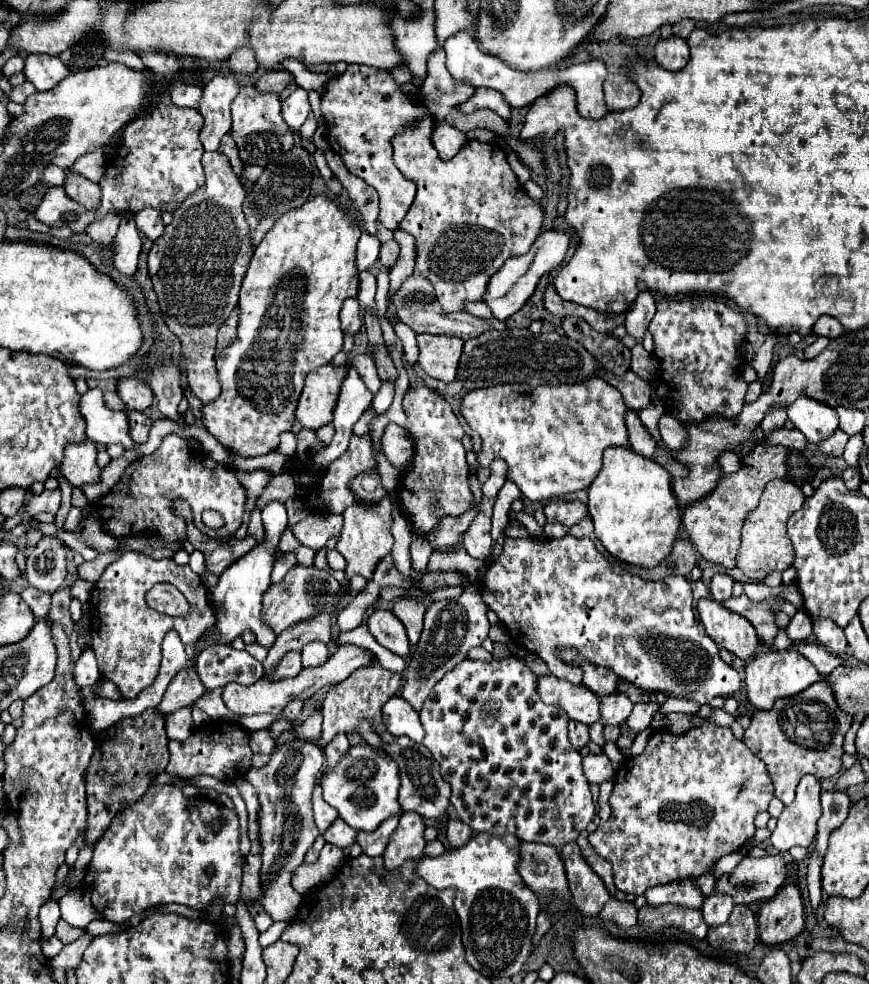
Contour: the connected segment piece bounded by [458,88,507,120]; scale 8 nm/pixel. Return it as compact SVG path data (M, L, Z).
M478 88L474 98L466 100L466 104L460 104L458 110L464 110L464 114L470 114L472 110L480 110L480 108L488 108L494 110L496 114L505 120L505 108L507 103L502 94L498 91L490 90L490 88Z

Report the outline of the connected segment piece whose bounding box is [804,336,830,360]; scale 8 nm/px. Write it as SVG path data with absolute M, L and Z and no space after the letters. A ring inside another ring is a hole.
M818 336L818 340L816 340L814 344L810 344L810 346L806 346L806 348L804 348L804 358L806 358L806 360L812 360L814 356L818 356L818 354L828 346L828 342L830 342L828 338Z

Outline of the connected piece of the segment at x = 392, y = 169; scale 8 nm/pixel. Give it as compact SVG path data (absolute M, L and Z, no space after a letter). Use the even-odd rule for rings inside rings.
M350 64L344 74L330 78L320 106L326 118L326 140L330 148L342 156L354 176L378 192L380 222L388 230L396 230L416 196L416 184L396 168L392 160L392 138L400 134L404 126L418 124L424 118L422 108L402 92L402 86L394 82L390 70L360 64Z

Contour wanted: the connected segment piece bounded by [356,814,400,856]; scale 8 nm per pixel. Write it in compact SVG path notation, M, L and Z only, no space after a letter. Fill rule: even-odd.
M394 814L394 816L386 818L386 820L378 826L378 830L374 830L374 832L370 832L370 834L358 832L358 834L356 834L356 842L360 844L362 852L368 854L368 856L382 856L382 852L386 850L386 842L390 840L392 832L394 832L396 826L398 826L398 818L400 818L400 814Z

